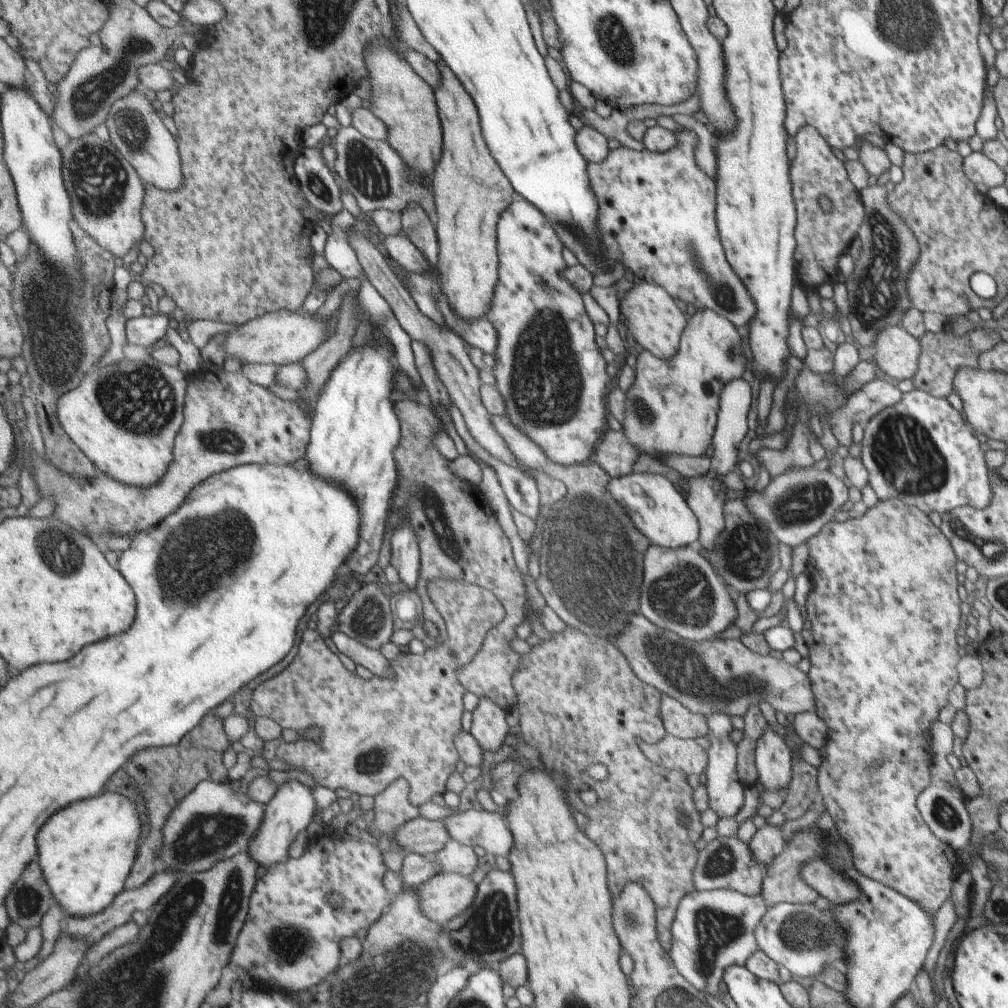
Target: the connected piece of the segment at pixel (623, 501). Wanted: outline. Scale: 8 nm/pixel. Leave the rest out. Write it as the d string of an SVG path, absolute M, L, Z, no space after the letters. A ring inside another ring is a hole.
M630 473L619 479L613 479L607 484L610 497L618 502L629 518L633 520L634 527L646 537L649 546L676 549L696 545L698 540L698 522L689 506L687 506L685 496L682 491L673 489L673 485L662 475L650 475L647 473Z

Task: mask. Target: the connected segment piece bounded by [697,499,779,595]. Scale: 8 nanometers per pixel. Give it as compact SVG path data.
M741 499L725 500L722 504L724 525L716 538L715 549L697 547L697 552L712 566L714 573L733 595L765 588L771 574L779 567L777 542L764 522L757 520L745 508Z

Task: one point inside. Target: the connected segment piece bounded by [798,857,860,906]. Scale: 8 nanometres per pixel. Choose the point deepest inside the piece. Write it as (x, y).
(824, 880)

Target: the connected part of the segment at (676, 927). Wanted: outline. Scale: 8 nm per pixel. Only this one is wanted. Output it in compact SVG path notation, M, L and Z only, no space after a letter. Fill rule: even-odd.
M715 889L712 891L691 891L679 901L676 913L671 923L670 942L668 953L679 974L686 979L691 986L716 996L719 999L717 985L722 981L721 975L725 967L731 965L744 966L745 959L758 950L754 937L754 928L759 924L766 906L759 895L744 895L729 889Z

